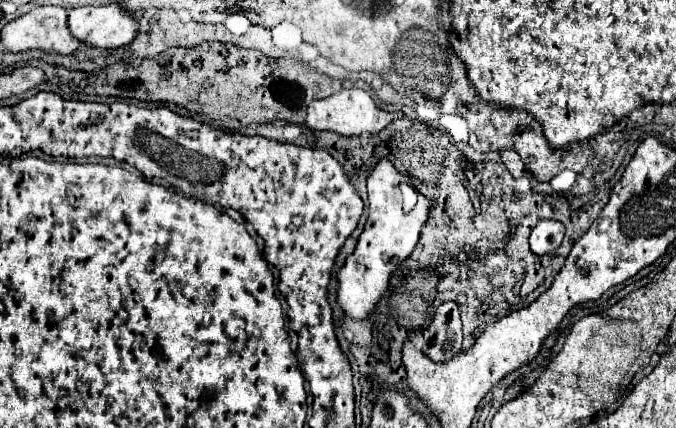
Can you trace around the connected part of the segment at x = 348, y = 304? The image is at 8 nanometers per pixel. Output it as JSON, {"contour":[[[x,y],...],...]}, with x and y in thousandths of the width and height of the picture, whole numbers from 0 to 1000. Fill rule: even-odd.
{"contour":[[[565,369],[544,411],[544,467],[547,505],[541,533],[530,556],[527,584],[521,598],[515,598],[512,617],[500,636],[500,710],[527,748],[544,743],[556,706],[568,692],[577,640],[612,584],[636,491],[636,472],[607,430],[607,416],[592,407],[571,369]]]}

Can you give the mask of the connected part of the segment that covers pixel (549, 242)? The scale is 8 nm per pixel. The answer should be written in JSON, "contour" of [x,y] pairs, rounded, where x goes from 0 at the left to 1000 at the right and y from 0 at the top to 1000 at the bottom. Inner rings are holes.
{"contour":[[[799,514],[784,547],[784,579],[790,593],[820,589],[834,556],[834,523],[825,514]]]}

